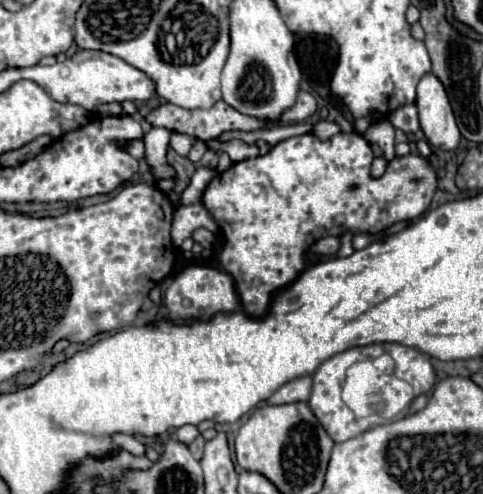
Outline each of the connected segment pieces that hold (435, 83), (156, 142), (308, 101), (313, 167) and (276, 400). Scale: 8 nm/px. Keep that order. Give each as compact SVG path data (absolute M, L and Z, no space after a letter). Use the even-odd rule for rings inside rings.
M432 72L424 74L418 82L416 106L426 140L436 148L454 150L460 144L460 130L456 126L446 90Z
M152 128L144 136L146 144L146 160L150 168L154 170L156 178L174 178L174 170L166 164L166 150L168 150L168 140L170 140L170 130L166 128Z
M300 92L296 104L282 114L282 124L288 124L288 122L304 122L304 120L308 120L316 110L318 110L316 98L314 98L312 94L308 94L308 92Z
M356 132L336 134L328 140L320 140L314 134L302 134L278 142L266 156L232 164L226 172L222 172L216 178L218 188L214 186L214 182L208 184L202 196L202 204L212 214L214 222L224 234L226 244L220 254L220 264L234 278L246 314L250 316L266 314L270 306L270 298L278 290L294 282L294 278L298 278L298 274L305 270L306 264L301 263L304 260L304 252L318 238L342 236L346 232L358 234L362 232L362 228L368 228L366 230L368 234L378 234L390 228L394 222L416 220L428 210L430 200L438 188L436 168L430 164L430 160L418 154L396 156L392 162L388 162L386 172L380 178L374 178L370 174L372 158L374 154L370 150L370 144ZM350 212L364 216L362 220L364 224L358 222L356 226L348 228Z
M302 376L296 378L292 382L288 382L286 386L278 388L270 398L268 404L292 404L292 402L306 402L310 398L310 390L312 390L312 378L310 376Z

